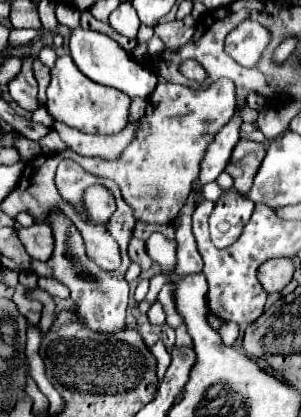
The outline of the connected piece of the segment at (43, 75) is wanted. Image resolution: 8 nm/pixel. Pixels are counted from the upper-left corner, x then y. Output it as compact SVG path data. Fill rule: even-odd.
M34 58L33 70L35 78L40 84L40 92L38 92L38 100L40 100L40 106L44 106L44 102L46 102L46 87L48 86L51 80L50 70L38 60L38 58Z

